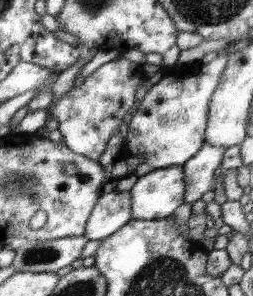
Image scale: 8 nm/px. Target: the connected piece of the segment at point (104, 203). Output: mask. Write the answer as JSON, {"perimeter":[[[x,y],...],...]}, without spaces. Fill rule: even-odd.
{"perimeter":[[[113,190],[101,194],[86,222],[84,237],[89,241],[111,236],[132,219],[131,207],[129,191]]]}

